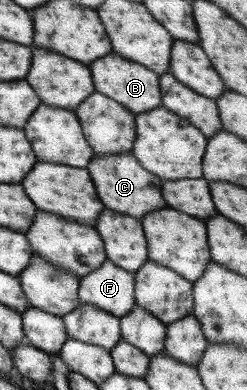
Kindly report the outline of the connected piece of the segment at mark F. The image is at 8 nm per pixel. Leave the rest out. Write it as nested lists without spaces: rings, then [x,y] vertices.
[[[106,260],[97,270],[79,279],[76,295],[80,304],[96,306],[119,319],[135,306],[134,273]]]

